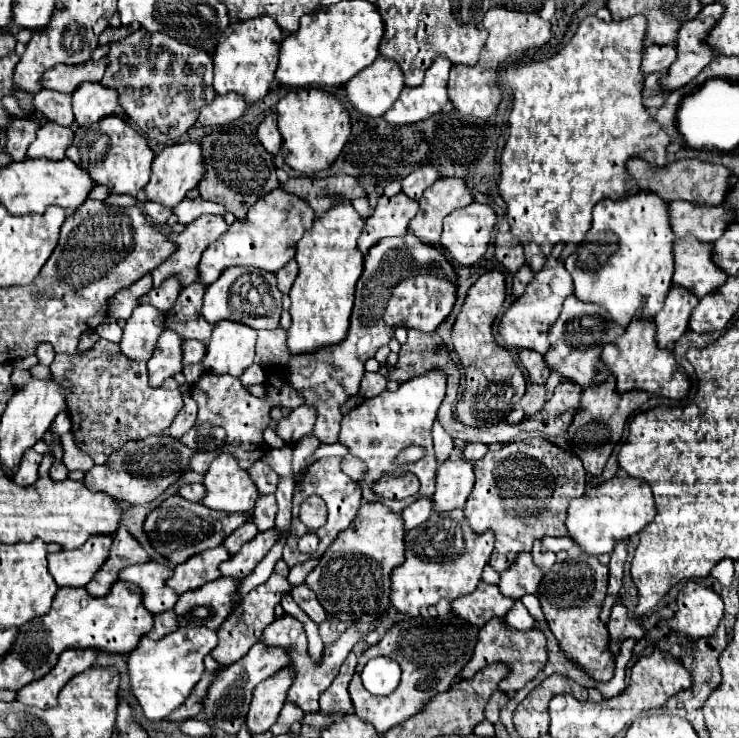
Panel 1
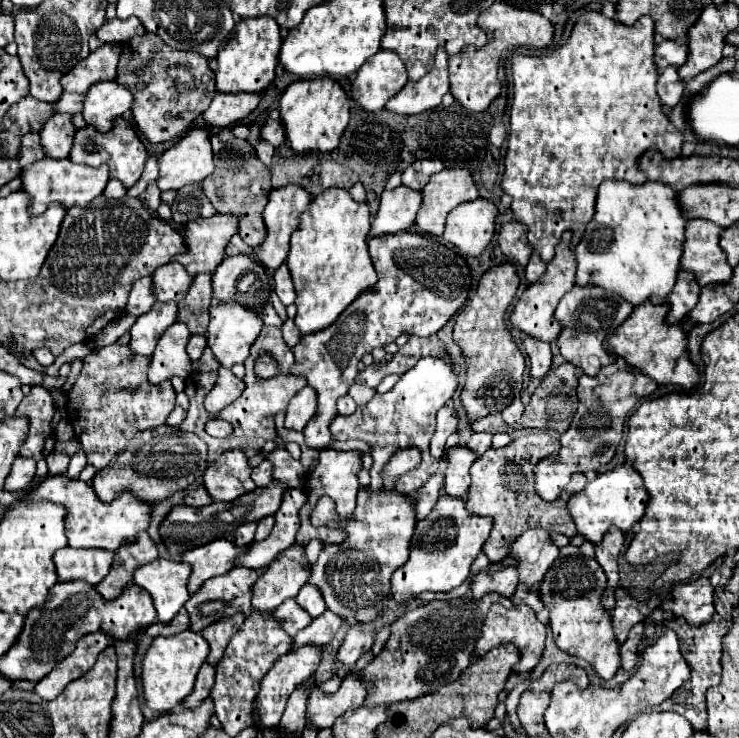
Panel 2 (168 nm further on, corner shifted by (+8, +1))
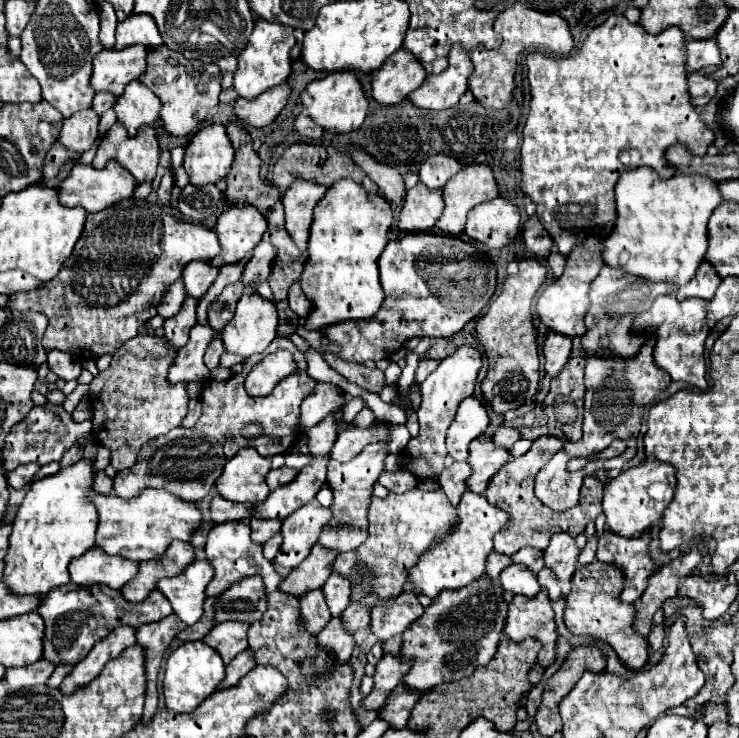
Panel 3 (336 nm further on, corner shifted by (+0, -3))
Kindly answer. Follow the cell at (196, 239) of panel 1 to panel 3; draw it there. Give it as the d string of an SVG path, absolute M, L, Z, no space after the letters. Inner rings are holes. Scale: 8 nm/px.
M231 206L217 218L215 232L221 244L221 254L213 258L219 268L223 264L239 262L249 254L267 230L267 220L253 206Z

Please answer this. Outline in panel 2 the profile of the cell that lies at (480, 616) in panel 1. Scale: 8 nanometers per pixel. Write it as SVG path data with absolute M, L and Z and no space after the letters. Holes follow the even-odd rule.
M505 568L499 572L481 572L475 576L473 588L471 588L471 598L481 600L483 594L489 592L499 592L507 598L513 598L515 588L517 588L517 570L515 568Z

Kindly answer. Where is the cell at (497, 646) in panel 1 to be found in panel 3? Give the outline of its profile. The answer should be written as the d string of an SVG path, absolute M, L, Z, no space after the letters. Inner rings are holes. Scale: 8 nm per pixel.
M541 590L537 596L513 596L503 634L513 640L521 642L525 638L535 638L543 644L537 664L547 668L555 658L555 646L557 646L557 632L553 622L553 608L547 598L547 590Z

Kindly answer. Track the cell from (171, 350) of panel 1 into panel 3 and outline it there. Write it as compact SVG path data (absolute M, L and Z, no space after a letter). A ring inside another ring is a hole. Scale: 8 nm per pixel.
M195 324L189 334L189 342L177 350L177 358L169 368L169 382L205 382L209 380L209 368L203 364L203 354L209 340L215 338L211 326Z

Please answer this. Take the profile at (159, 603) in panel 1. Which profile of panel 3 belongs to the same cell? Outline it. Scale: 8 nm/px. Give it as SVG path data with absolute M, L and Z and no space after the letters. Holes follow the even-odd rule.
M195 560L185 566L179 576L157 580L157 590L167 596L177 618L191 626L203 614L205 586L213 578L213 568L207 560Z

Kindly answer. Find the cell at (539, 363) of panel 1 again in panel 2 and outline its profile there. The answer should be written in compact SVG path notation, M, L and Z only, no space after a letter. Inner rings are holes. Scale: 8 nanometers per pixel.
M527 336L523 340L523 350L527 352L529 356L529 362L531 362L531 376L533 378L543 378L549 368L551 368L551 346L549 342L543 342L543 340L533 340L531 336Z

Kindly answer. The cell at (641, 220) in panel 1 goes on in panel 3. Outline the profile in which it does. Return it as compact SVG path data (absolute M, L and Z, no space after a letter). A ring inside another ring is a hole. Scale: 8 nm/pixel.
M651 168L629 170L619 176L615 184L617 202L617 226L609 236L603 238L603 264L609 268L625 270L631 276L643 278L647 282L665 282L667 286L681 288L695 274L697 266L703 262L707 252L707 220L713 208L721 204L721 194L717 192L717 182L705 176L673 176L661 180Z

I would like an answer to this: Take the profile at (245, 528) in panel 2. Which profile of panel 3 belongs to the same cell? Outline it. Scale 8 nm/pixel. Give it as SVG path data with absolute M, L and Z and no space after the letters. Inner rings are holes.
M251 518L251 540L257 544L263 544L273 534L281 530L281 520L263 520L263 518Z

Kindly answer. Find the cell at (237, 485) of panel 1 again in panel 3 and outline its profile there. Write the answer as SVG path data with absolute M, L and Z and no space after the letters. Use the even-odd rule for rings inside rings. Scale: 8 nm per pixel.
M253 446L241 448L231 460L227 460L223 474L217 480L219 494L237 504L255 504L265 500L269 488L265 484L265 476L271 470L271 462Z

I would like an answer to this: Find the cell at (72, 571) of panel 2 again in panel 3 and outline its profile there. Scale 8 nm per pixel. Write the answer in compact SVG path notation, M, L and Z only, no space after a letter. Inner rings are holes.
M93 546L83 556L73 558L69 564L71 580L79 586L105 584L119 590L137 574L139 564L121 556L109 556L101 548Z

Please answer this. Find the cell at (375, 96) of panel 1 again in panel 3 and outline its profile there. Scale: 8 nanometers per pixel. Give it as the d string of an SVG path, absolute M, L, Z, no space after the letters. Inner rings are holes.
M397 50L385 64L373 72L371 80L371 94L373 100L379 102L381 106L393 106L405 100L419 84L425 80L425 70L419 64L419 60L407 52L407 50Z

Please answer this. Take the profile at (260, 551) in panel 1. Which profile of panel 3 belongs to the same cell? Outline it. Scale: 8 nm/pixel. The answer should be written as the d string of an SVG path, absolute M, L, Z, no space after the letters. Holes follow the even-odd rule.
M317 500L307 502L291 516L287 516L281 526L283 546L275 556L273 564L281 564L287 568L299 566L307 558L311 546L317 542L323 524L329 520L331 512L325 506L321 506Z

